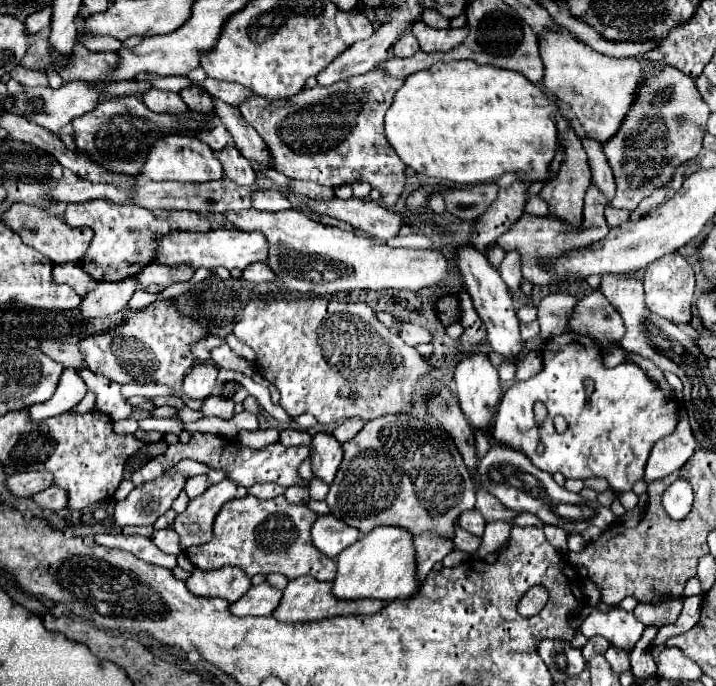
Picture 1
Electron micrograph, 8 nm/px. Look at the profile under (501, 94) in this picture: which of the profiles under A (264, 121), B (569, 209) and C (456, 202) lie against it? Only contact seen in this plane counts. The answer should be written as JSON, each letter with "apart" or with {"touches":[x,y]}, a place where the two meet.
{"A":{"touches":[384,131]},"B":{"touches":[556,129]},"C":{"touches":[474,183]}}

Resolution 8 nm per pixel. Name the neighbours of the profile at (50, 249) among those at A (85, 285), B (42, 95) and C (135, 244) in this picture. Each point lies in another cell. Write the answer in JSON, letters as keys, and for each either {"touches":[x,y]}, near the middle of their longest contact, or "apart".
{"A":{"touches":[67,262]},"B":"apart","C":{"touches":[80,225]}}

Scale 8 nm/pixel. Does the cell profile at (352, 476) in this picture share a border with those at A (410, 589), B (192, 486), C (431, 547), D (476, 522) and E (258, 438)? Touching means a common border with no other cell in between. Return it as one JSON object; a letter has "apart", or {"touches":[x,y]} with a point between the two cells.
{"A":{"touches":[392,526]},"B":"apart","C":{"touches":[434,534]},"D":{"touches":[464,510]},"E":"apart"}

